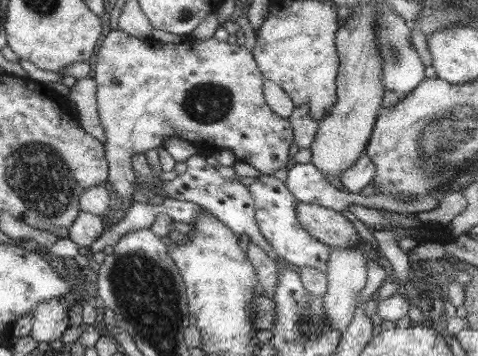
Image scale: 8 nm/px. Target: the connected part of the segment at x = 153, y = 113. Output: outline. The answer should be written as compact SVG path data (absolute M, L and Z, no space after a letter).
M112 30L106 36L106 40L102 46L98 48L98 56L96 56L96 68L94 68L94 78L97 84L97 109L101 118L102 128L105 130L105 156L106 161L109 162L109 181L112 186L122 195L123 200L119 202L119 206L115 210L108 211L106 215L109 216L109 224L106 228L112 228L131 207L134 202L133 195L134 184L136 183L135 171L133 166L134 156L136 153L145 153L146 151L154 148L158 149L163 146L164 140L176 136L182 140L188 140L193 143L197 148L211 149L214 151L221 149L230 149L237 161L246 163L254 167L261 175L276 175L282 171L283 168L290 168L292 159L289 157L289 148L293 143L293 125L290 124L288 119L278 116L265 101L263 95L263 74L261 69L258 68L257 61L254 54L250 52L245 45L239 47L238 43L229 44L226 41L218 41L218 39L210 38L207 40L197 40L191 37L186 38L181 43L162 43L153 39L140 40L138 37L129 36L128 33L118 30Z

